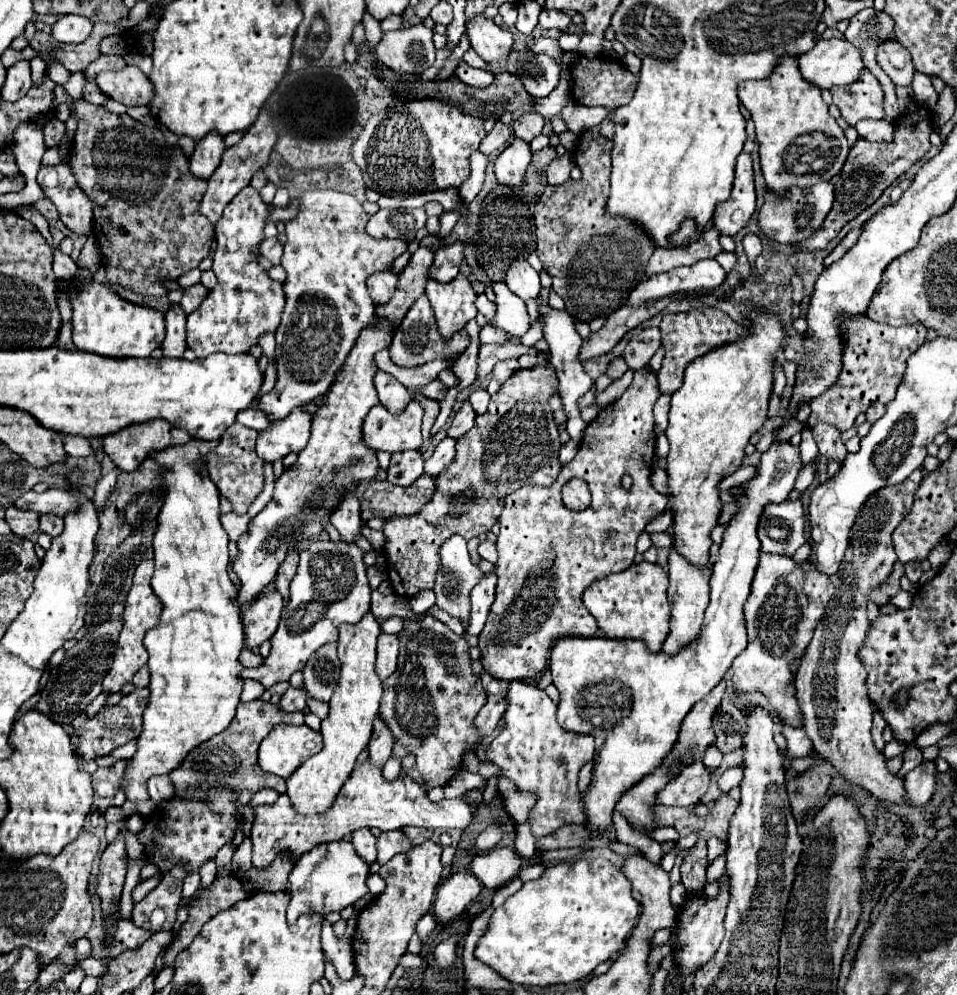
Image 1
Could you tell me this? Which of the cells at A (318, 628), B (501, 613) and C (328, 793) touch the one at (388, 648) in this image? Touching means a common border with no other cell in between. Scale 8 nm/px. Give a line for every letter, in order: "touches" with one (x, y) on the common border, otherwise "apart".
A: apart
B: apart
C: touches (375, 660)

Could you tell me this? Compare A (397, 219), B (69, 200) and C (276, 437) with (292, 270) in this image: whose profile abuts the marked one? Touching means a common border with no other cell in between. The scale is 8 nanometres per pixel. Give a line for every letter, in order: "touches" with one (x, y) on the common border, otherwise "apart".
A: touches (381, 238)
B: apart
C: touches (288, 415)

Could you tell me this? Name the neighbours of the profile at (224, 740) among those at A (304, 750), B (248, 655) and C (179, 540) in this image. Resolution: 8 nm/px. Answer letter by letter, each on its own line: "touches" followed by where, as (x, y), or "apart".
A: touches (260, 744)
B: apart
C: touches (207, 740)

